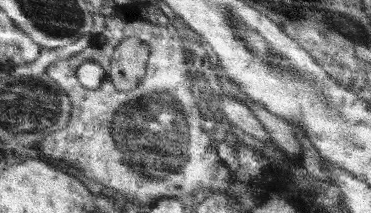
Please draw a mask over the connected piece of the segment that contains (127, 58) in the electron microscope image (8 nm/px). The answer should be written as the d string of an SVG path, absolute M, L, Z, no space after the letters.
M138 37L124 39L113 51L109 80L123 92L135 89L143 76L149 58L149 47Z

